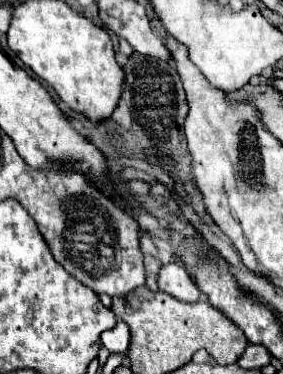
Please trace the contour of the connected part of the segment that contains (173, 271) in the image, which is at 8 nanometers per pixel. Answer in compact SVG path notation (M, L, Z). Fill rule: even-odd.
M175 261L167 263L159 269L157 285L159 285L159 291L165 291L185 303L195 303L201 295L199 289L195 287L195 283L191 281L189 273Z

